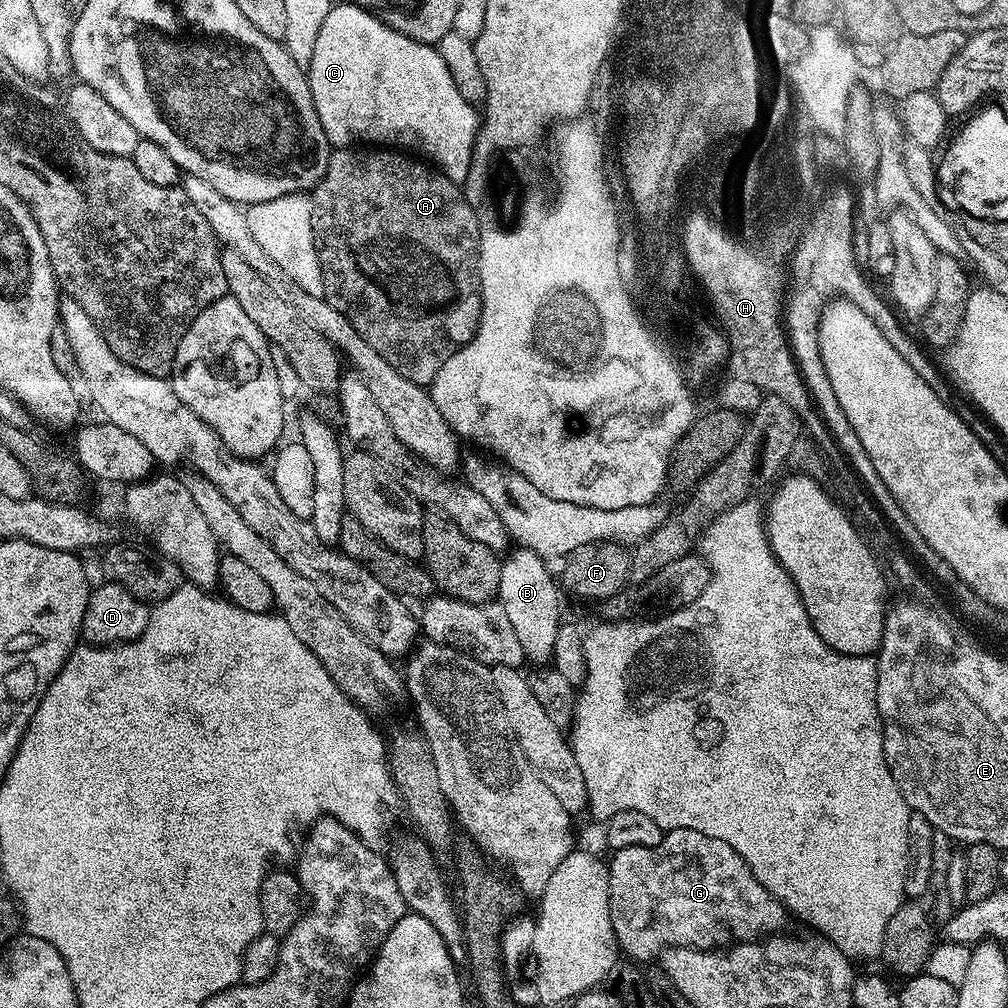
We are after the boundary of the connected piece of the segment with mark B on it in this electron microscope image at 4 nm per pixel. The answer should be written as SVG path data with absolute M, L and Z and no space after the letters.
M525 546L517 549L513 549L501 563L498 602L518 635L525 657L549 661L553 657L557 632L562 623L560 588L558 584L556 586L553 571L542 556Z

